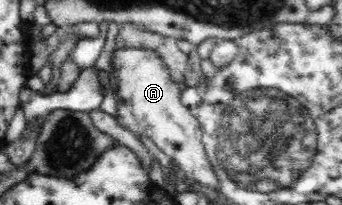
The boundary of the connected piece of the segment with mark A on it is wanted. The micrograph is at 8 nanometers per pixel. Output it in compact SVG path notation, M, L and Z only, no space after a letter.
M124 48L113 51L116 75L118 124L136 136L152 140L170 159L174 159L186 177L201 186L218 189L219 179L209 162L202 142L202 128L195 112L182 104L180 87L170 78L170 71L153 49Z

